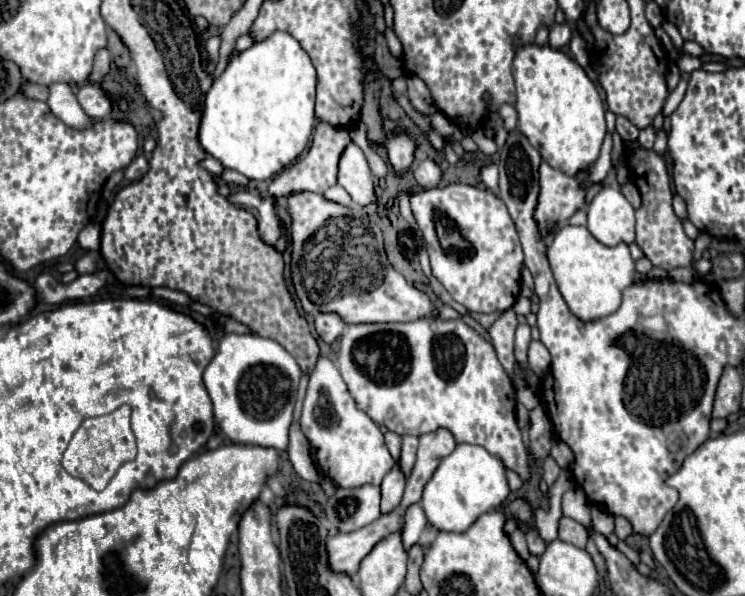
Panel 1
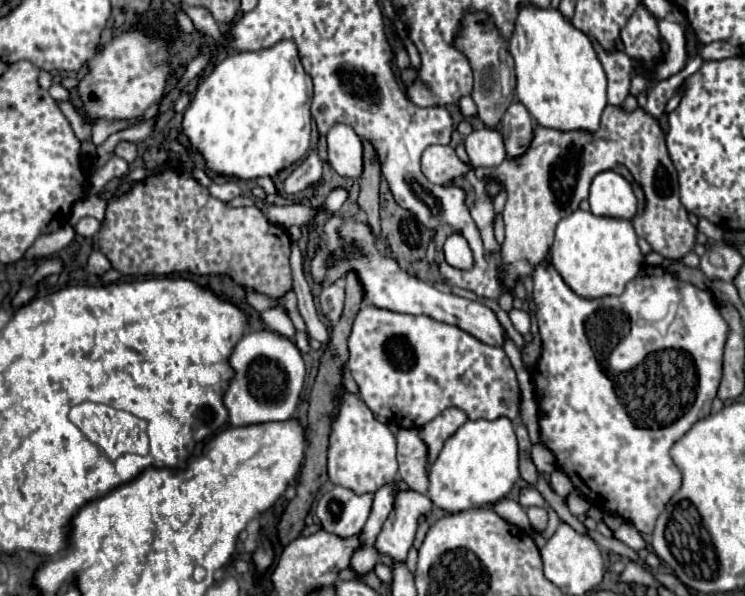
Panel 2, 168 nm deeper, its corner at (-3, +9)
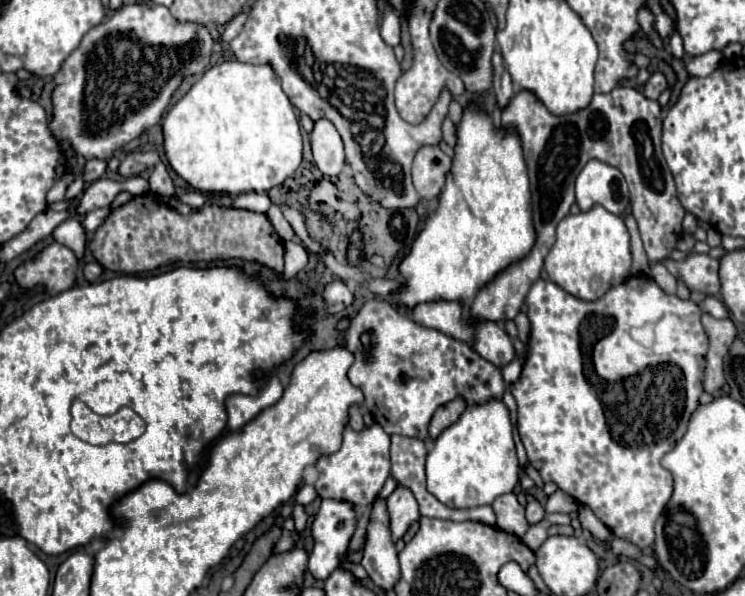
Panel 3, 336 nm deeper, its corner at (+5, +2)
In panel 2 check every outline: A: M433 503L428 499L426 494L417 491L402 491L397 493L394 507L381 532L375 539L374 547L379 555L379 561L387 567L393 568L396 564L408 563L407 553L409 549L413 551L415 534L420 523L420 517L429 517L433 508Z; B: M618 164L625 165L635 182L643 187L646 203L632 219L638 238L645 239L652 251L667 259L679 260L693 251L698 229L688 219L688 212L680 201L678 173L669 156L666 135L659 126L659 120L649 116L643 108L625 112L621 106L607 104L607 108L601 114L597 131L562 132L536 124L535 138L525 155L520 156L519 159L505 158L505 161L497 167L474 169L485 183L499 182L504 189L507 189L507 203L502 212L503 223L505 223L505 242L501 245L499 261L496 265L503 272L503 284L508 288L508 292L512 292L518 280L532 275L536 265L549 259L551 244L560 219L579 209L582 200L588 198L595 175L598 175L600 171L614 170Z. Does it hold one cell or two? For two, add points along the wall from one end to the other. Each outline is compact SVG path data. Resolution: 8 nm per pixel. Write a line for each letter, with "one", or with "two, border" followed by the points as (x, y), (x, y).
A: one
B: one

